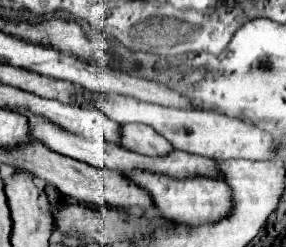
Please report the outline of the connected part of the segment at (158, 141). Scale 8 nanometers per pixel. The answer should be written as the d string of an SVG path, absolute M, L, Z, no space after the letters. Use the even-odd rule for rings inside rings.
M124 124L120 144L122 148L128 148L142 156L166 156L170 150L174 150L164 136L158 136L158 132L146 124Z

